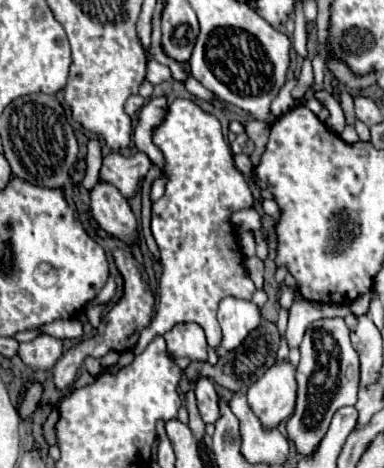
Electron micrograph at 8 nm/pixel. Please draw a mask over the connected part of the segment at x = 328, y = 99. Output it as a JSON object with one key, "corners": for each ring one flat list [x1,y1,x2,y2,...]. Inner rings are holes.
{"corners":[[322,90,322,92,318,92,318,100,322,100,324,104,326,104,326,108,330,110,330,118,326,120,326,126,334,132,334,134,342,134,342,130,344,130,344,126,346,126,346,122,344,122,344,112,342,112,342,108,340,108,340,104,332,98,332,94,328,94,326,90]]}

